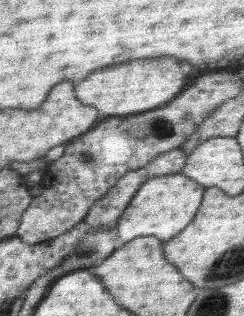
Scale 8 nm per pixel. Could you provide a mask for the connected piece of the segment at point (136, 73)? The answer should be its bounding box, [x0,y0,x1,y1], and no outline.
[74,57,193,121]

